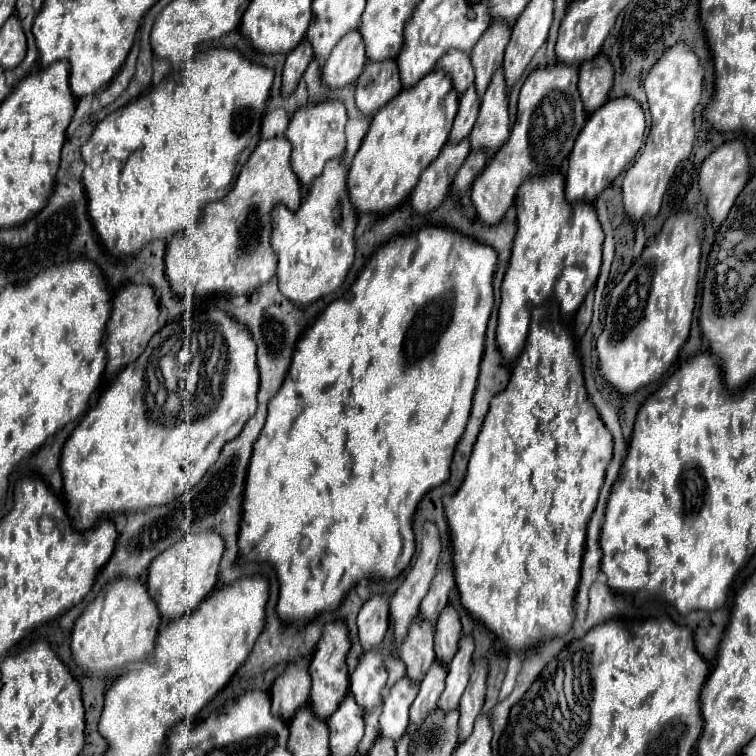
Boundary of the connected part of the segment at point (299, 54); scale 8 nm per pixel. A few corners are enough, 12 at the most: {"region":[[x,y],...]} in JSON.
{"region":[[308,39],[288,53],[282,91],[296,89],[314,51]]}

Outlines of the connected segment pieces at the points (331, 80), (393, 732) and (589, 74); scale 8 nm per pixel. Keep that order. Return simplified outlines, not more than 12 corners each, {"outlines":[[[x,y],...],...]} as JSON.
{"outlines":[[[350,31],[332,49],[322,79],[340,89],[366,65],[362,35]],[[410,679],[384,697],[380,735],[396,741],[408,729],[408,709],[418,693]],[[606,55],[580,65],[586,113],[608,101],[614,67]]]}

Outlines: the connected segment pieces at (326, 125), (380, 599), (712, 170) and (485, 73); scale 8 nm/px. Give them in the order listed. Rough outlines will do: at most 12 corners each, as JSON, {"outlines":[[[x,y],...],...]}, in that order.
{"outlines":[[[340,101],[300,107],[284,137],[304,187],[346,149]],[[372,595],[358,613],[364,651],[388,631],[388,595]],[[742,141],[716,147],[702,163],[708,213],[722,223],[748,181]],[[494,19],[474,45],[474,85],[480,97],[502,67],[510,27]]]}

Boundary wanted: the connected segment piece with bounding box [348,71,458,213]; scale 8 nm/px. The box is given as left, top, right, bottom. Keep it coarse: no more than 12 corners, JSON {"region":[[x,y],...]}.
{"region":[[432,71],[380,109],[350,165],[358,213],[406,201],[458,93]]}

